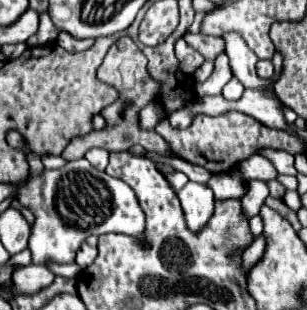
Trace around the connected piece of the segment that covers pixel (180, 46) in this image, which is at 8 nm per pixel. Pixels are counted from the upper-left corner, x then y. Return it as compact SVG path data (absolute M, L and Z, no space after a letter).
M185 40L175 44L175 56L177 56L177 60L179 60L181 72L183 72L183 74L189 74L189 76L203 64L201 54L195 52L191 46L187 46Z

